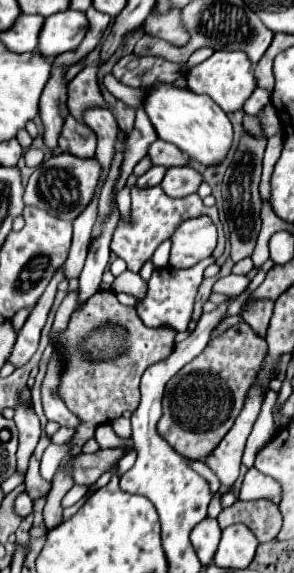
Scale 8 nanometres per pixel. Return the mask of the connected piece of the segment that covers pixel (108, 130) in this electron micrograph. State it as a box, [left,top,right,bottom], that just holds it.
[84,108,120,194]

